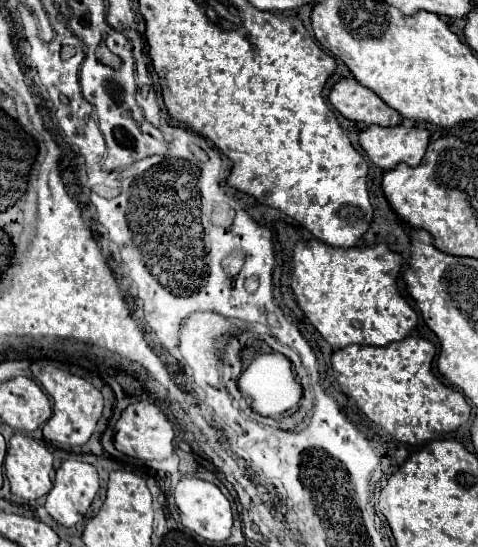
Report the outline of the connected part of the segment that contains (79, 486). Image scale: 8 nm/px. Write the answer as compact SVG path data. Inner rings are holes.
M63 461L55 475L55 485L47 495L47 513L63 527L73 527L83 519L99 491L97 469L83 461Z

